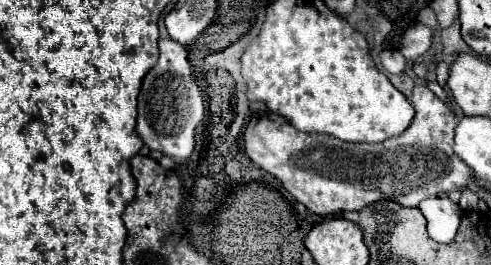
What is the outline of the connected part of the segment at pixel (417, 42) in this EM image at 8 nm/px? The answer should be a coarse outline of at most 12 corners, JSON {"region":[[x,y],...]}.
{"region":[[424,24],[410,26],[400,52],[414,62],[430,50],[434,32]]}

